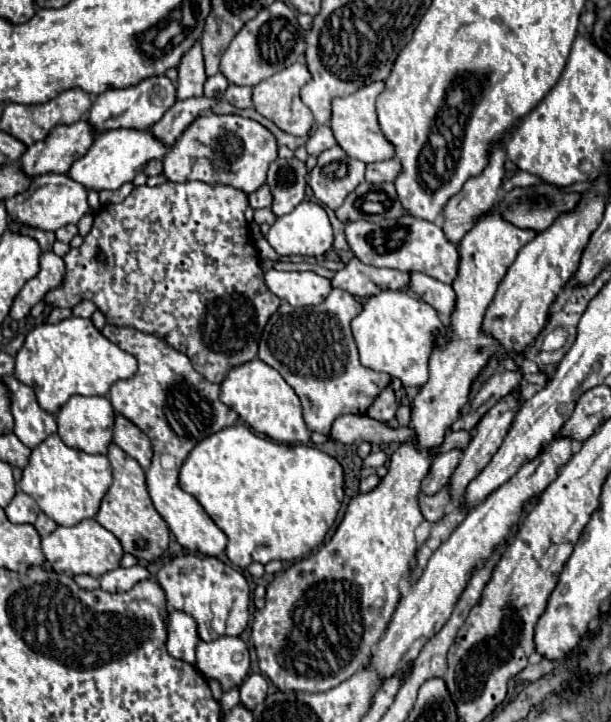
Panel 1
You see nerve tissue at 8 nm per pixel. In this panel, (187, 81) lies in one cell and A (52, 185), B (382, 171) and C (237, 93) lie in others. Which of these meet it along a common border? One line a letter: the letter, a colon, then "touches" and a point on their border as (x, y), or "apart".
A: apart
B: apart
C: apart

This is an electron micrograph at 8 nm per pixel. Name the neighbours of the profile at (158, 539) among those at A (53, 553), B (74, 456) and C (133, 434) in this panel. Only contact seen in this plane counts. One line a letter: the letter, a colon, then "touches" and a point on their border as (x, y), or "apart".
A: touches (112, 533)
B: touches (108, 487)
C: touches (129, 455)

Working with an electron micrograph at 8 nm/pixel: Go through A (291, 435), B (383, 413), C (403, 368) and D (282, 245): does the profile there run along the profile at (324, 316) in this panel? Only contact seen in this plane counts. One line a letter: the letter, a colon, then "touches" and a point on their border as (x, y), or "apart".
A: touches (291, 387)
B: touches (376, 396)
C: touches (357, 347)
D: apart

